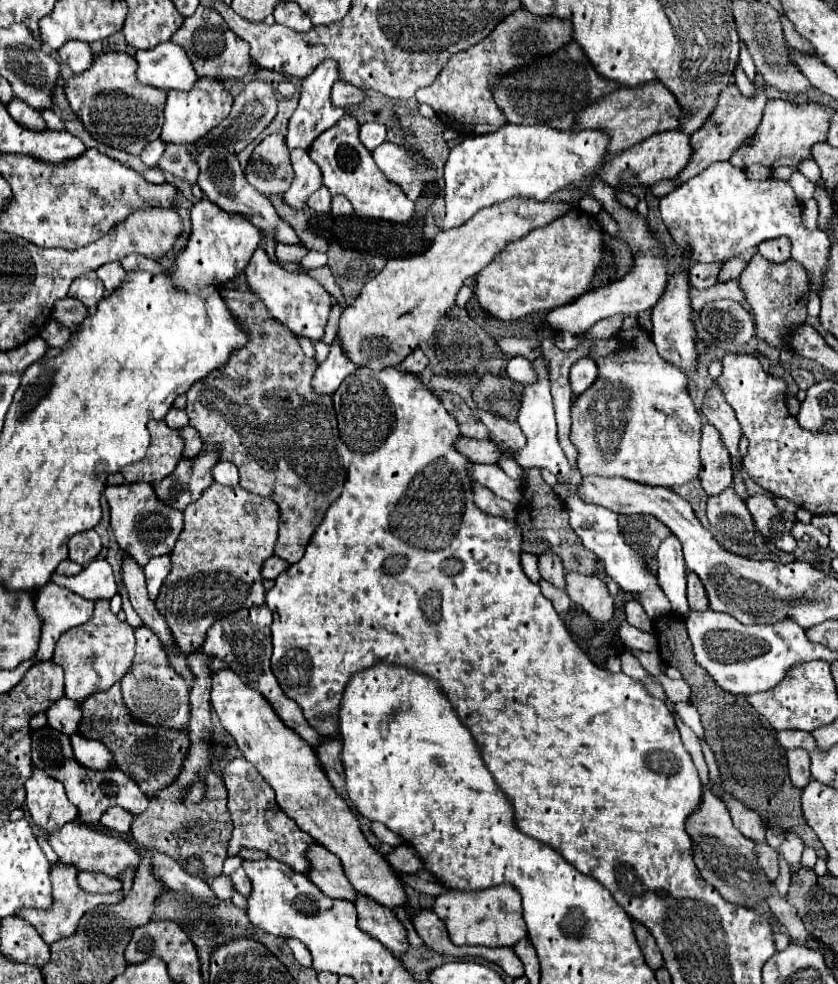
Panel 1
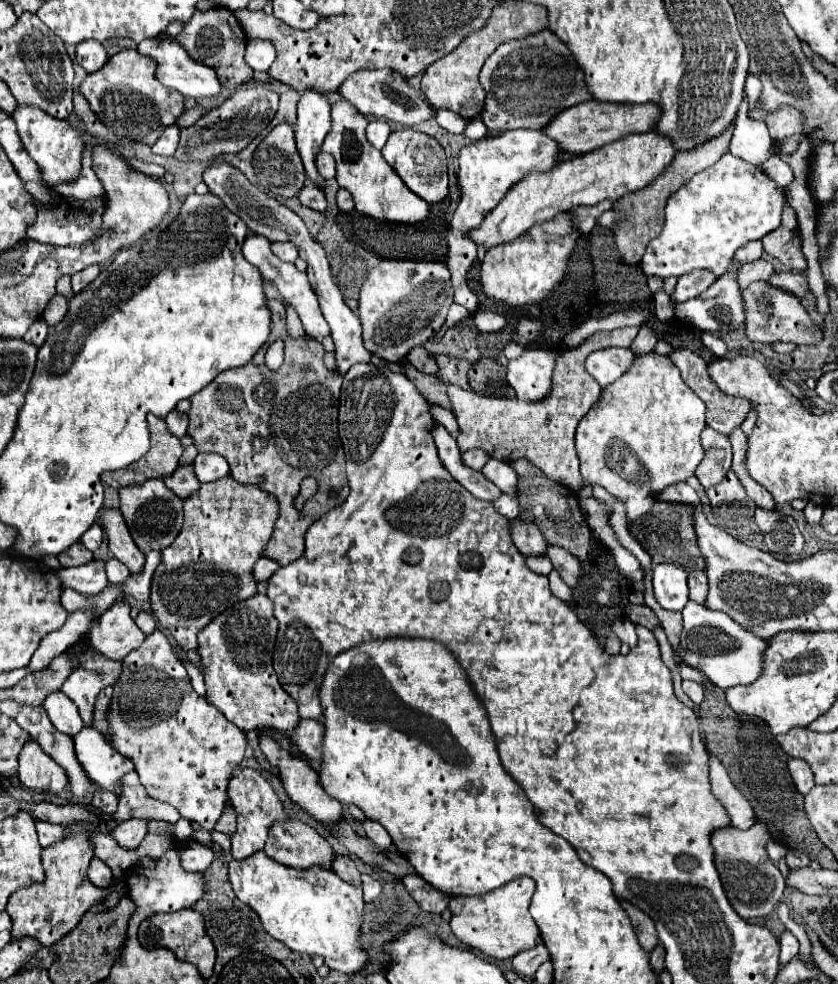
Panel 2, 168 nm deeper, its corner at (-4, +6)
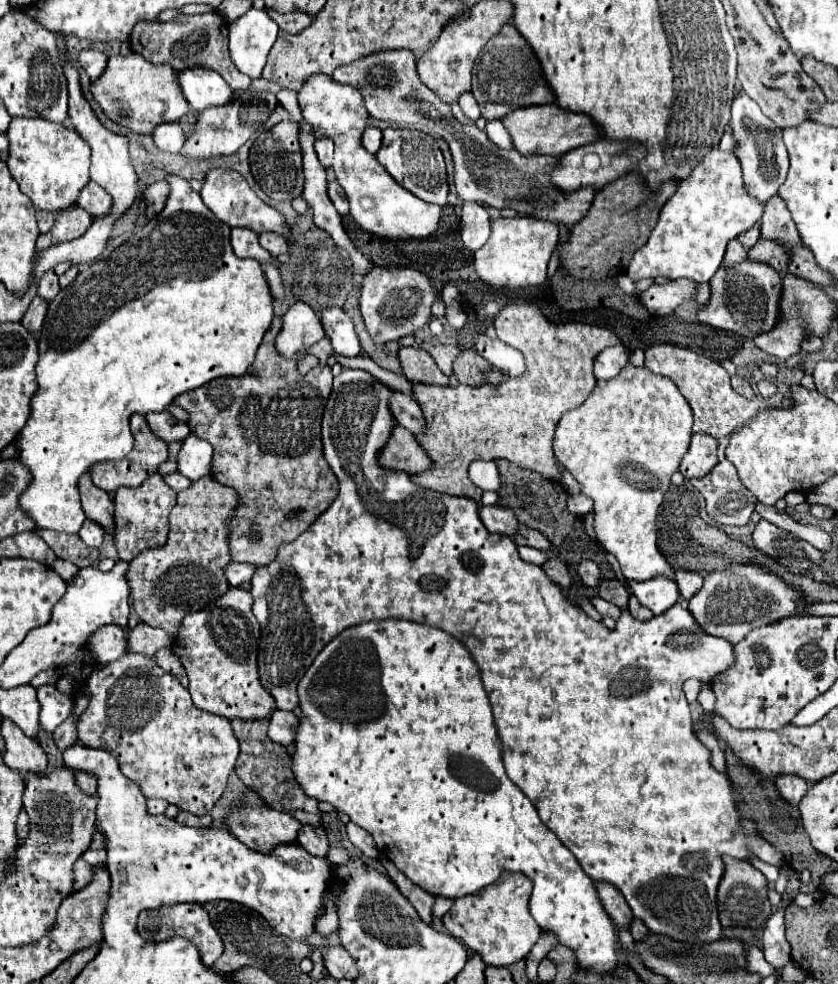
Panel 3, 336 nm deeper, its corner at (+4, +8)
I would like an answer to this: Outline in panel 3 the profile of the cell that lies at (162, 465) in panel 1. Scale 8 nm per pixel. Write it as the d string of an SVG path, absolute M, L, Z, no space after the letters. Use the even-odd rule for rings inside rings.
M134 414L130 418L130 428L132 428L132 434L134 434L136 440L134 440L134 450L128 454L128 458L126 460L118 460L118 462L114 462L114 460L112 462L100 462L100 464L94 464L90 468L92 482L98 488L106 490L106 492L114 492L114 490L118 490L122 486L132 486L132 488L140 486L148 476L156 474L158 466L168 458L168 444L164 440L158 440L152 434L150 426L148 426L148 422L146 422L146 418L142 414Z

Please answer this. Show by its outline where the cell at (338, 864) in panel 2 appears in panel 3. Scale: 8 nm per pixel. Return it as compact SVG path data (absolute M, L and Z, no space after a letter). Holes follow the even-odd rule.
M302 826L298 840L300 840L300 846L302 846L306 852L310 852L312 856L318 856L318 858L326 858L328 850L330 850L326 832L324 832L322 828Z

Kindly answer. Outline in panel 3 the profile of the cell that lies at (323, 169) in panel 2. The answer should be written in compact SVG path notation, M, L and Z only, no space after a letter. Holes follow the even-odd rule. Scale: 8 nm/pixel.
M316 140L316 154L318 154L318 160L324 168L332 166L332 158L334 158L332 140Z

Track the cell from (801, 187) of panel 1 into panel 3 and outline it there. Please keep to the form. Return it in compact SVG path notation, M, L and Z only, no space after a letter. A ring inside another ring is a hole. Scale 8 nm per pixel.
M738 92L732 102L732 118L730 118L732 134L738 142L738 148L734 154L738 156L742 170L744 170L744 184L752 196L756 196L760 202L766 202L770 196L778 192L782 182L786 180L788 172L788 152L782 142L782 130L762 114L758 104L748 98L748 94Z

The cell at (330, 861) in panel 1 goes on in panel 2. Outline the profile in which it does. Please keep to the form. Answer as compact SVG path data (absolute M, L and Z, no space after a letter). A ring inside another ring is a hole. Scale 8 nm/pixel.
M300 820L274 822L268 830L264 852L276 862L300 870L312 864L330 868L334 856L328 840Z

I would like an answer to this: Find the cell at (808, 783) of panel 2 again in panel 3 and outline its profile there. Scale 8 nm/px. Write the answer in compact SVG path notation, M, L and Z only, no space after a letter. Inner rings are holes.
M780 774L780 778L776 778L776 788L780 790L780 794L784 796L786 802L790 802L792 806L798 806L798 802L802 800L802 796L808 790L808 784L794 774Z

